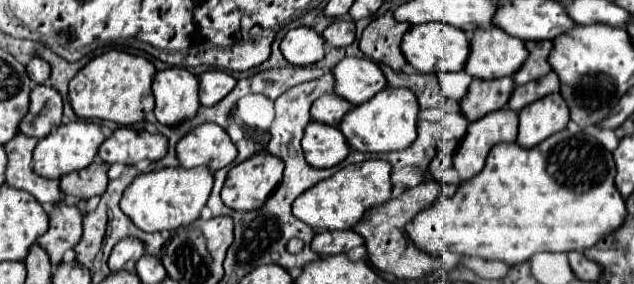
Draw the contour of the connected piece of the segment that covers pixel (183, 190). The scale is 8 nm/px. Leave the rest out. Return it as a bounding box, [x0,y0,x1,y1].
[122,168,212,232]

